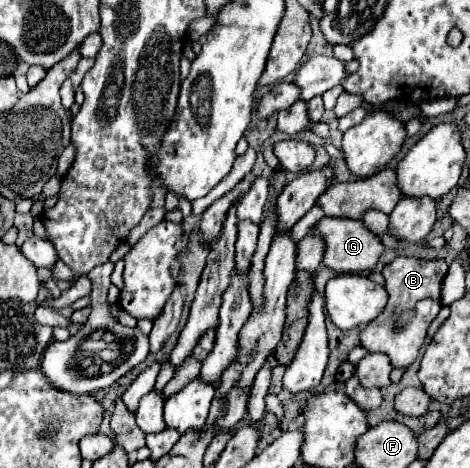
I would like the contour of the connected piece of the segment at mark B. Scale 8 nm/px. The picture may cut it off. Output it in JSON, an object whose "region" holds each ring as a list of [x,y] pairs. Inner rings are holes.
{"region":[[[398,256],[384,266],[382,274],[386,278],[384,288],[388,290],[388,306],[382,316],[372,320],[362,332],[360,342],[368,352],[384,352],[390,356],[392,366],[408,368],[424,344],[426,330],[440,310],[440,288],[448,272],[446,260],[420,260]]]}

